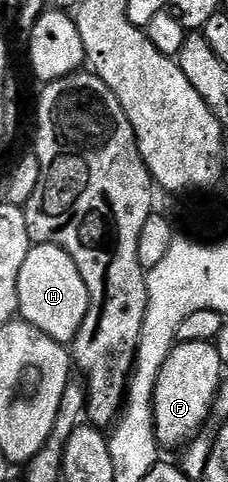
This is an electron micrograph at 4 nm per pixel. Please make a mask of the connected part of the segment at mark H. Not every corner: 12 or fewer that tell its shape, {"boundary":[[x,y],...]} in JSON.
{"boundary":[[32,245],[21,264],[22,321],[74,342],[89,288],[69,252]]}

